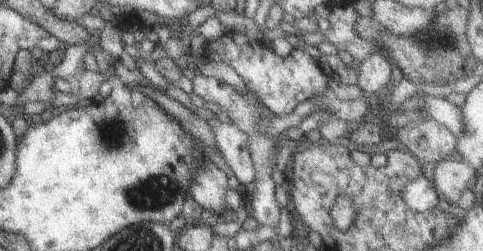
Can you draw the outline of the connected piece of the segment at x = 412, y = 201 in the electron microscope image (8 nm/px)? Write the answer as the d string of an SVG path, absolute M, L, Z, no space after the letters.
M424 176L408 182L399 194L404 205L413 212L435 208L440 200L440 196L435 192L430 178Z

